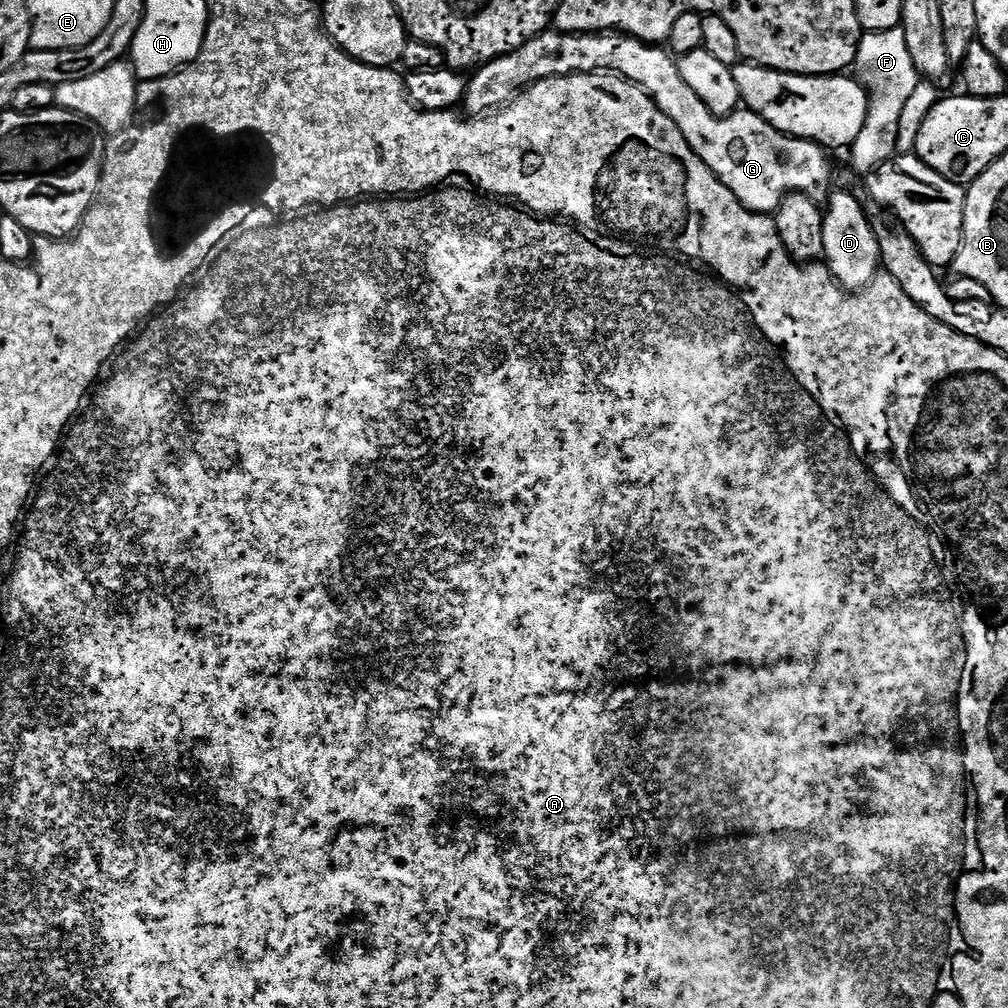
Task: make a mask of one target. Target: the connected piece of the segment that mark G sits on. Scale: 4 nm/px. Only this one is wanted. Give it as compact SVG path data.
M549 30L538 34L530 38L530 42L526 42L518 50L489 60L487 64L479 65L471 73L472 80L470 76L467 81L462 108L465 108L463 111L469 117L486 116L503 108L524 89L538 83L539 80L549 80L555 76L577 76L580 72L619 74L631 84L637 84L658 106L658 110L662 110L662 114L670 117L674 126L682 130L682 138L686 138L690 150L694 150L694 154L702 158L704 165L732 191L734 198L738 198L738 202L742 202L742 206L752 212L775 213L781 200L789 196L791 192L805 192L809 198L820 202L833 191L829 153L819 144L815 144L812 140L799 140L797 136L787 136L784 132L774 130L774 126L767 124L757 112L737 110L731 112L729 116L715 116L706 106L706 102L702 102L702 98L698 98L698 94L694 94L690 86L686 86L686 81L680 73L679 63L663 47L646 44L642 40L635 40L632 36L559 30Z

